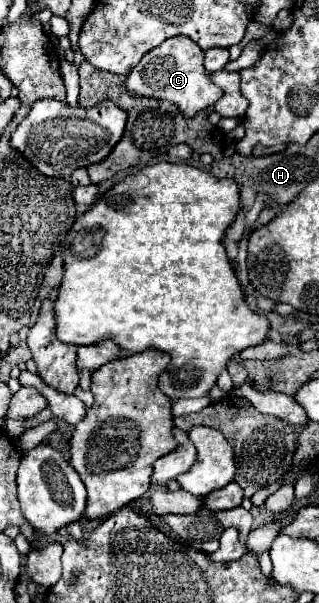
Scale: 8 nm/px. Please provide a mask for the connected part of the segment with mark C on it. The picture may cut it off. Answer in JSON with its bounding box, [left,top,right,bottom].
[126,35,222,117]

